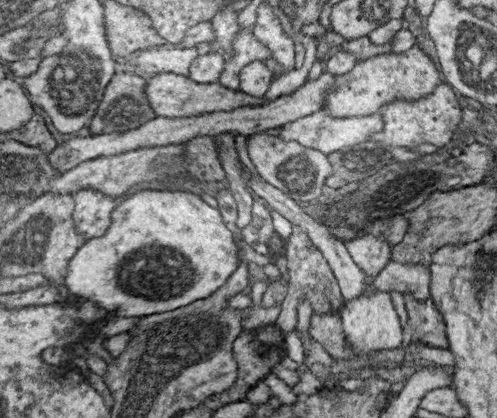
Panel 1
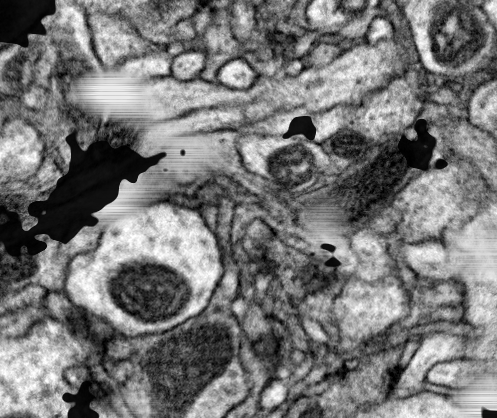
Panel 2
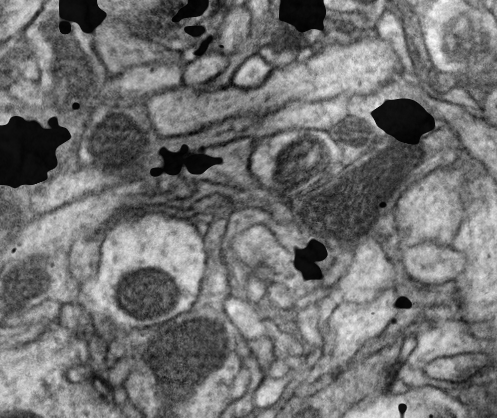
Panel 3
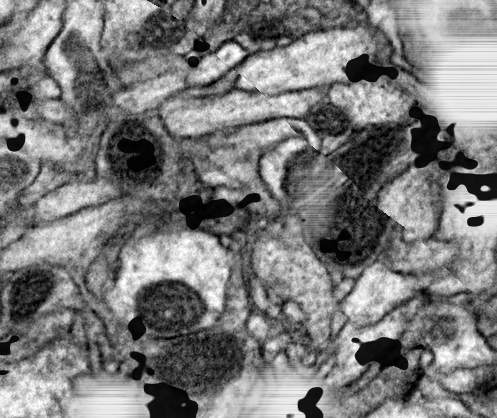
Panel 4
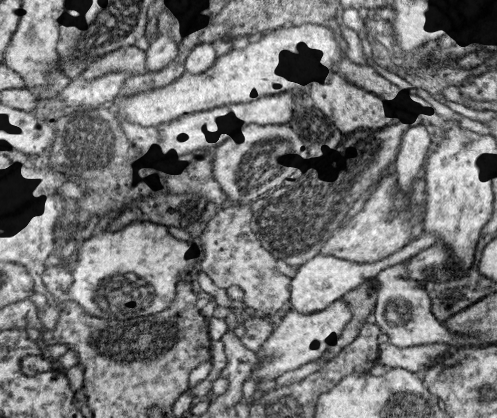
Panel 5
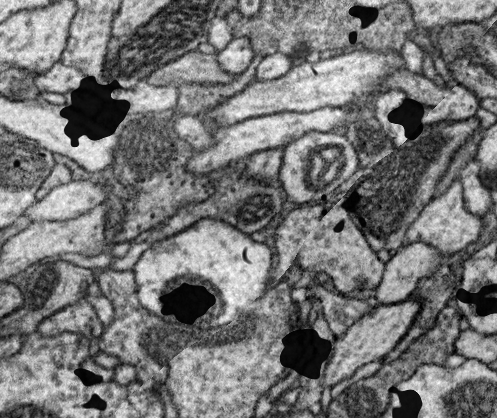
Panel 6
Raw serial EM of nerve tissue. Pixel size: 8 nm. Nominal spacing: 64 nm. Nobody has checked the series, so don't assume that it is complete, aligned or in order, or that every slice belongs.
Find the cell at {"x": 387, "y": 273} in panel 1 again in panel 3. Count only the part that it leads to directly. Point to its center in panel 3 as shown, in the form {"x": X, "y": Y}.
{"x": 431, "y": 264}

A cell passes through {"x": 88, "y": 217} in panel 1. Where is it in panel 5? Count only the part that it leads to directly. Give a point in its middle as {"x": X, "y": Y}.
{"x": 135, "y": 366}

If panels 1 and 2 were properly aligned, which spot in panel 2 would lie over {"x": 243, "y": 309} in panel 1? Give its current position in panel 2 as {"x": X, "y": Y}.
{"x": 238, "y": 314}

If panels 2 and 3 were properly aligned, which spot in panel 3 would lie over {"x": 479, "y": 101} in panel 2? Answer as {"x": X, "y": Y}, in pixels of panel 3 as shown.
{"x": 493, "y": 101}

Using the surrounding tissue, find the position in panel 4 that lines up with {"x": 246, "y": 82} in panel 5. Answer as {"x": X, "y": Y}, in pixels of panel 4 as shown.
{"x": 270, "y": 81}

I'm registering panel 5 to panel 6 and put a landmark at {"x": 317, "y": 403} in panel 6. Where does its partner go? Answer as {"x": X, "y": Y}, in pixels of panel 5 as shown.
{"x": 233, "y": 410}

